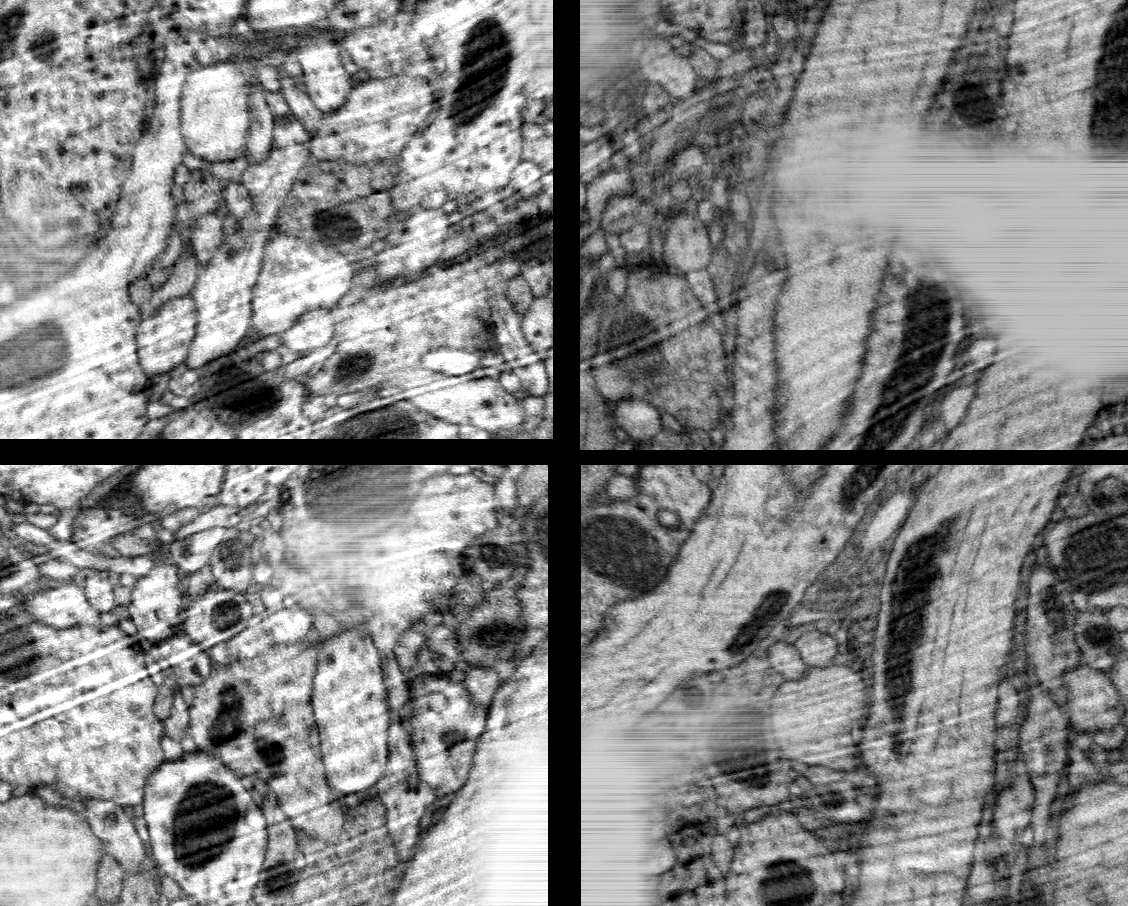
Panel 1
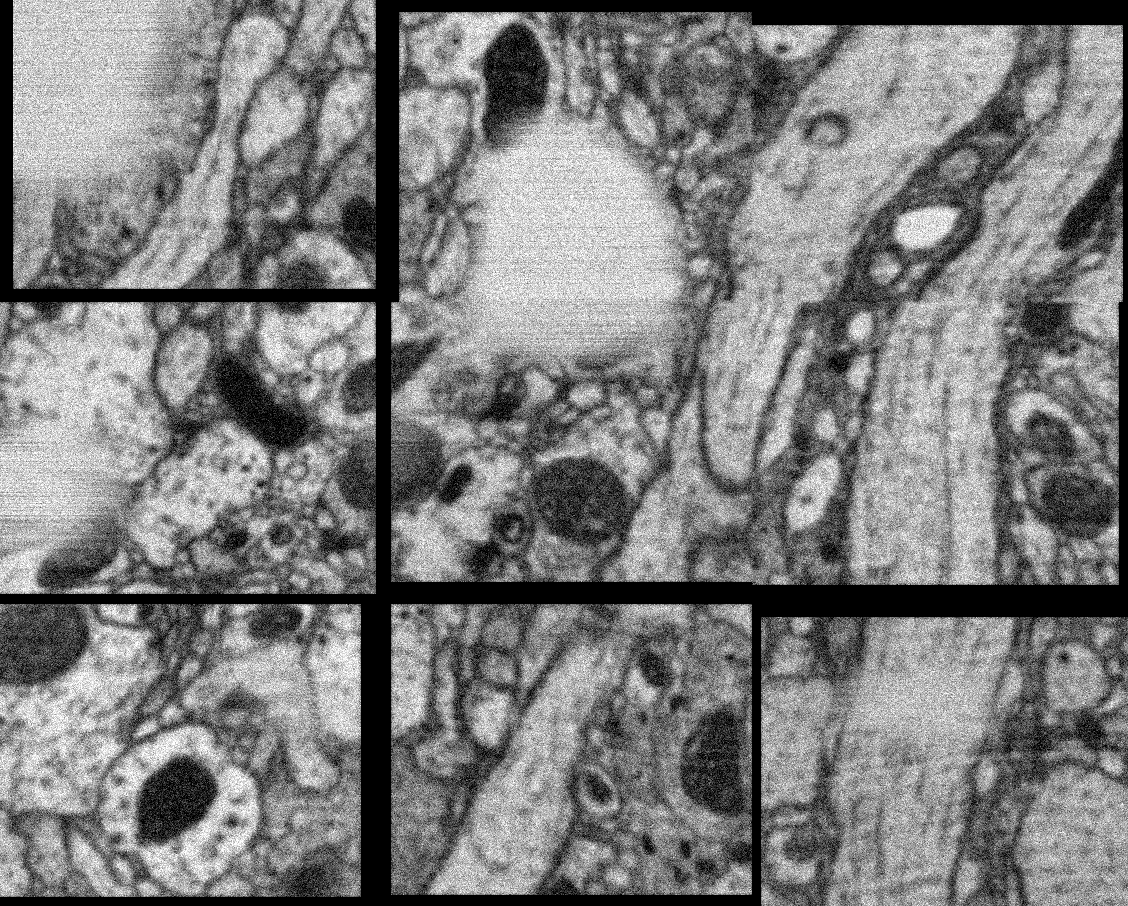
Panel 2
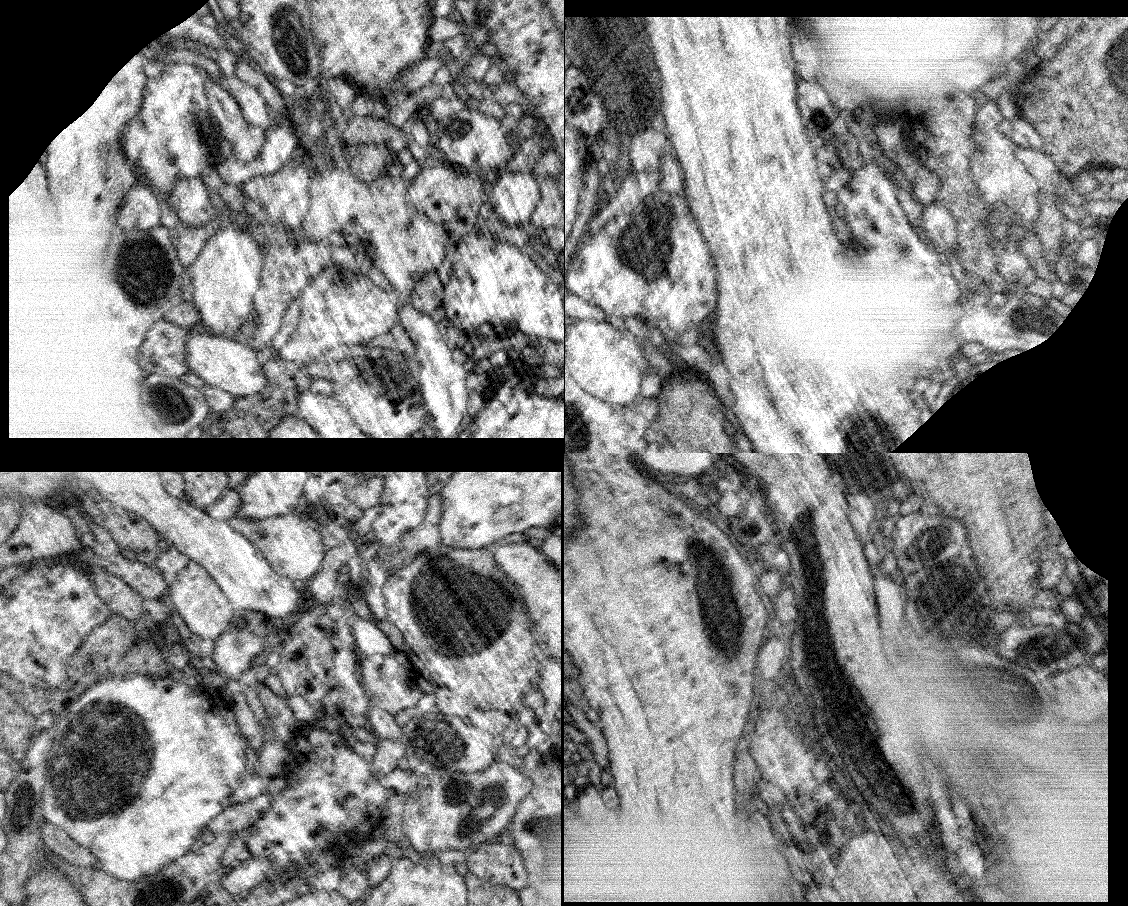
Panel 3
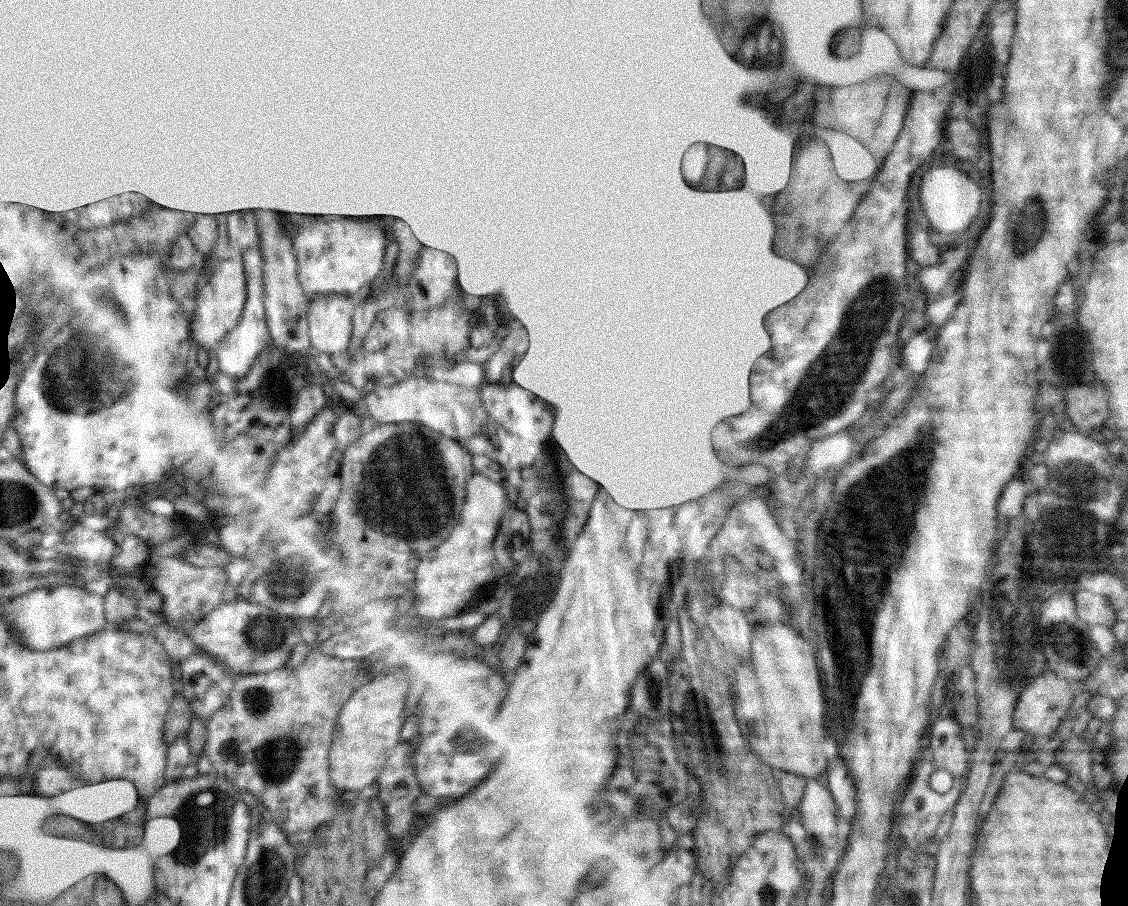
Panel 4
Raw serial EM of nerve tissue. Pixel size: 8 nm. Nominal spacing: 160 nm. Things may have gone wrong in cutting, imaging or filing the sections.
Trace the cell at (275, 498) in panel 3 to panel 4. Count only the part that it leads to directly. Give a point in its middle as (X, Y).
(326, 258)

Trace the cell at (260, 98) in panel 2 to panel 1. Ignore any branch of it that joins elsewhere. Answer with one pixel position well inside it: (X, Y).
(215, 118)

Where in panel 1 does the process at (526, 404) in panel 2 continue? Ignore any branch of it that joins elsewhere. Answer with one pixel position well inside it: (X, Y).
(534, 379)

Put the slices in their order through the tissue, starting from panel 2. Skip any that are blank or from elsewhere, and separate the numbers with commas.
2, 1, 4, 3

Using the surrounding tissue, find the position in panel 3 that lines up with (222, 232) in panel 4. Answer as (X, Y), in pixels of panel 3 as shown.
(169, 576)

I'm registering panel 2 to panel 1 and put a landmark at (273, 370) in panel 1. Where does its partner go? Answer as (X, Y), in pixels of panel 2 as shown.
(291, 389)

